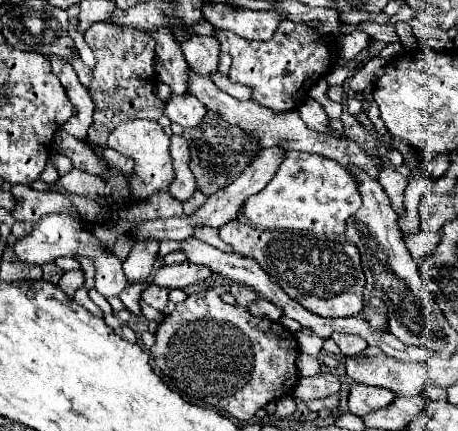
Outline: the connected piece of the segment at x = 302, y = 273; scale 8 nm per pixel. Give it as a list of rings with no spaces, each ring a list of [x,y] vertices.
[[[231,221],[219,229],[219,237],[223,243],[231,245],[237,255],[251,257],[257,265],[269,275],[273,283],[277,283],[293,301],[317,313],[319,317],[353,317],[359,315],[365,307],[363,289],[365,289],[365,275],[359,261],[359,251],[353,243],[337,243],[325,237],[311,237],[297,231],[259,231],[241,221]]]

